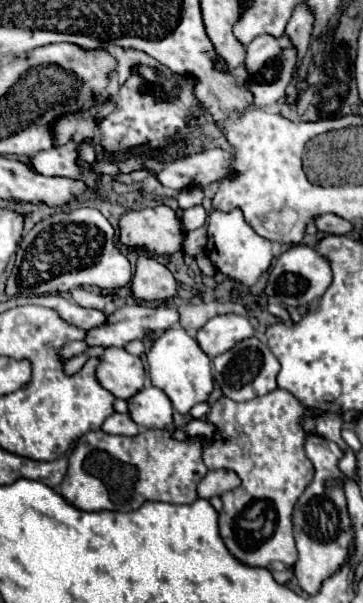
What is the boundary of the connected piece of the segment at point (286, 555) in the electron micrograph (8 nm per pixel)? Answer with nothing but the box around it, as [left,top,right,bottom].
[195,388,313,584]

